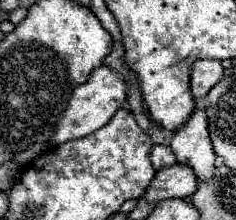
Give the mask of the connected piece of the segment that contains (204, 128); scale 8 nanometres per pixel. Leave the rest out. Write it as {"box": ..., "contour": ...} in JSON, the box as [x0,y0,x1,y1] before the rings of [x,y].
{"box":[170,105,216,179],"contour":[[[206,105],[194,107],[188,121],[178,127],[174,139],[170,143],[176,153],[178,163],[190,165],[198,179],[210,179],[216,167],[216,155],[210,147],[210,133],[206,121]]]}

